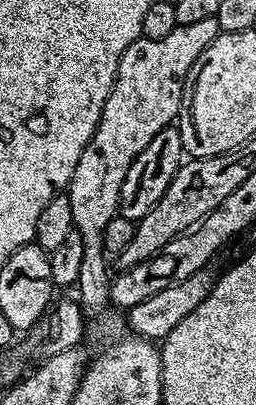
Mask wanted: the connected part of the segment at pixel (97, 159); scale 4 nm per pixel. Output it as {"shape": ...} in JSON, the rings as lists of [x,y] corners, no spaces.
{"shape":[[[215,17],[202,19],[198,23],[177,25],[170,35],[163,39],[146,39],[140,37],[120,56],[116,82],[112,85],[110,95],[102,107],[102,115],[98,119],[98,127],[86,143],[86,151],[78,159],[78,167],[74,167],[72,178],[68,184],[66,194],[70,201],[70,211],[73,213],[73,226],[82,235],[82,268],[78,271],[76,285],[80,289],[79,304],[89,318],[96,317],[110,309],[110,272],[104,251],[104,232],[106,223],[118,216],[118,195],[122,191],[122,179],[126,179],[126,171],[130,171],[130,163],[142,155],[146,143],[158,135],[158,131],[173,124],[180,115],[180,100],[184,94],[184,81],[188,78],[190,67],[194,67],[194,59],[202,55],[204,48],[214,43],[216,36],[221,33],[219,23]]]}

